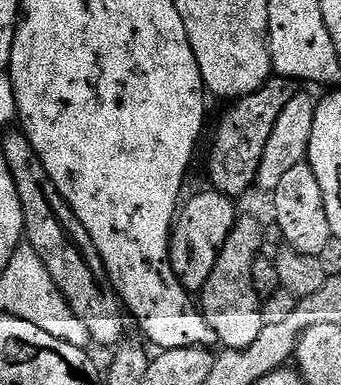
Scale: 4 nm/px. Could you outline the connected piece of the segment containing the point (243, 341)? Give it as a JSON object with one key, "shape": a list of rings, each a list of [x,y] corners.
{"shape":[[[238,217],[215,260],[215,266],[211,268],[211,274],[207,276],[207,284],[199,291],[200,312],[207,324],[211,324],[218,343],[224,349],[247,348],[265,327],[265,317],[261,314],[263,299],[255,292],[255,284],[251,280],[251,268],[262,253],[261,245],[265,242],[265,234],[266,227],[261,225],[258,218]]]}

